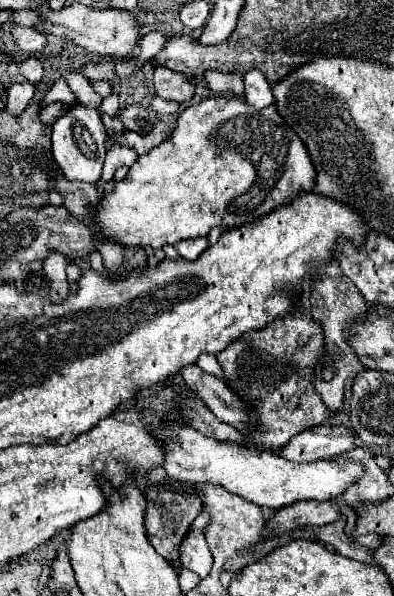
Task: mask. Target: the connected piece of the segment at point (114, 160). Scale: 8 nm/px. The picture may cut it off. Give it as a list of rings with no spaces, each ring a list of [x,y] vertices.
[[[113,146],[113,148],[107,152],[105,166],[103,166],[103,178],[101,178],[101,182],[97,184],[97,188],[103,190],[103,184],[113,178],[113,174],[115,174],[117,168],[121,168],[121,166],[131,168],[137,158],[139,158],[139,154],[133,152],[131,148],[127,148],[127,146],[117,146],[117,148],[115,148],[115,146]]]

